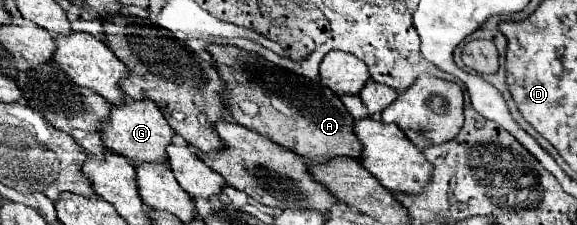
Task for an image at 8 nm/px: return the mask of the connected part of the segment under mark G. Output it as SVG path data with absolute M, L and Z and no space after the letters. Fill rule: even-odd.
M125 97L121 105L111 105L111 119L103 123L105 127L99 131L105 147L113 153L125 155L133 159L133 163L149 163L149 161L165 161L165 147L171 143L171 137L175 131L165 121L163 113L157 109L157 105L151 99L135 101L131 97Z

